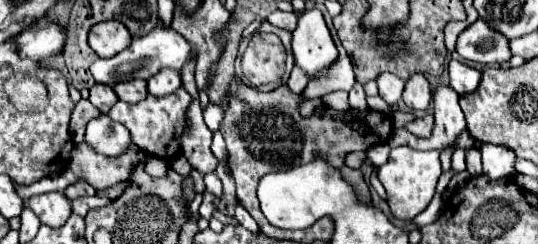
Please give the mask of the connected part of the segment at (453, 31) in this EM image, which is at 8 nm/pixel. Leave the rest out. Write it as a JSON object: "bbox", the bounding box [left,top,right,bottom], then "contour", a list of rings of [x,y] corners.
{"bbox":[445,22,469,52],"contour":[[[449,22],[445,26],[445,44],[447,44],[447,50],[449,52],[455,52],[455,42],[457,42],[457,36],[461,34],[461,30],[465,30],[469,24],[467,22]]]}

